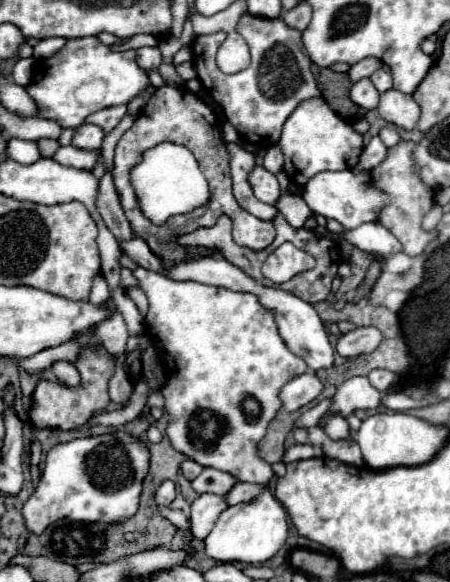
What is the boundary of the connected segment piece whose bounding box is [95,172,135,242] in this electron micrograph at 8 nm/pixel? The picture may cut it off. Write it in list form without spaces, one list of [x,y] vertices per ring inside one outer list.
[[[105,172],[105,176],[99,182],[99,194],[97,194],[97,212],[101,214],[103,222],[107,224],[107,228],[115,234],[115,238],[119,242],[123,240],[131,240],[135,234],[131,230],[129,220],[125,218],[123,206],[121,206],[121,198],[115,190],[113,178],[109,172]]]

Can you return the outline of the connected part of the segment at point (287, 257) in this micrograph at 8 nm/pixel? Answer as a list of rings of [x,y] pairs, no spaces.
[[[285,242],[267,256],[265,278],[273,280],[275,284],[281,284],[291,280],[295,274],[311,270],[313,266],[315,266],[313,256],[295,248],[291,242]]]

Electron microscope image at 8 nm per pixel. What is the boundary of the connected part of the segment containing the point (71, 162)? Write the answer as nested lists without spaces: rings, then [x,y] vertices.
[[[61,146],[55,152],[55,160],[63,166],[71,166],[77,170],[93,170],[101,158],[101,148],[97,150],[83,150],[83,148],[75,148],[75,146]]]

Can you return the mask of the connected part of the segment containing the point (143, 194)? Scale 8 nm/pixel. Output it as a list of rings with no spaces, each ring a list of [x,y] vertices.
[[[157,144],[149,152],[141,164],[131,170],[131,184],[137,192],[143,214],[153,224],[163,224],[169,216],[191,212],[197,206],[203,206],[209,200],[207,180],[203,178],[195,156],[179,144]]]

